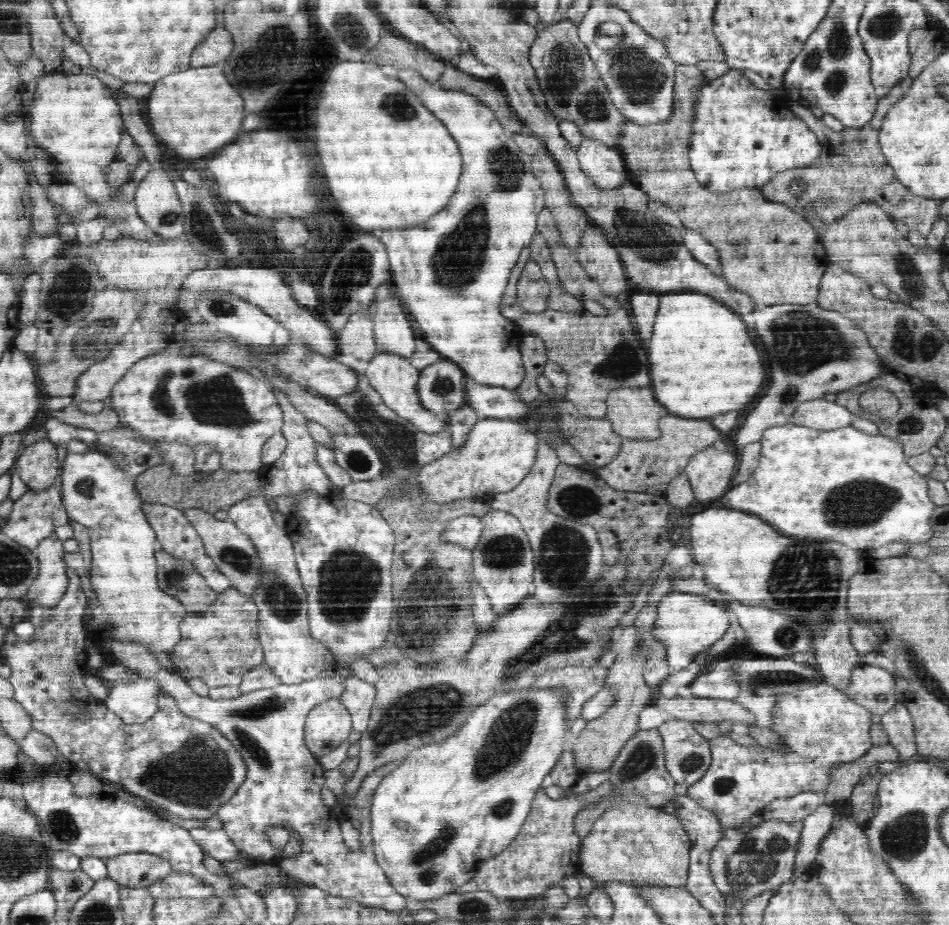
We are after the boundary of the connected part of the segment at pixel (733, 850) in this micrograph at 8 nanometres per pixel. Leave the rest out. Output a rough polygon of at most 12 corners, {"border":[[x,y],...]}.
{"border":[[802,821],[721,838],[709,871],[744,904],[794,876]]}

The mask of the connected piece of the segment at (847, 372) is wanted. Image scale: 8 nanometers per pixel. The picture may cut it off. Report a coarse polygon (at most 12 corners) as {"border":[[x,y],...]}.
{"border":[[755,307],[770,386],[734,444],[887,372],[839,312]]}

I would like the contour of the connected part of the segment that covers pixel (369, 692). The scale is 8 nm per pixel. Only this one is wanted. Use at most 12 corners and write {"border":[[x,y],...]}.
{"border":[[354,675],[344,679],[340,700],[361,735],[369,723],[375,686]]}

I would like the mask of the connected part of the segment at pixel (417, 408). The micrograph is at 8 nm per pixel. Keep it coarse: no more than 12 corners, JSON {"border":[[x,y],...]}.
{"border":[[377,353],[365,378],[386,406],[426,434],[449,428],[422,406],[421,370]]}

